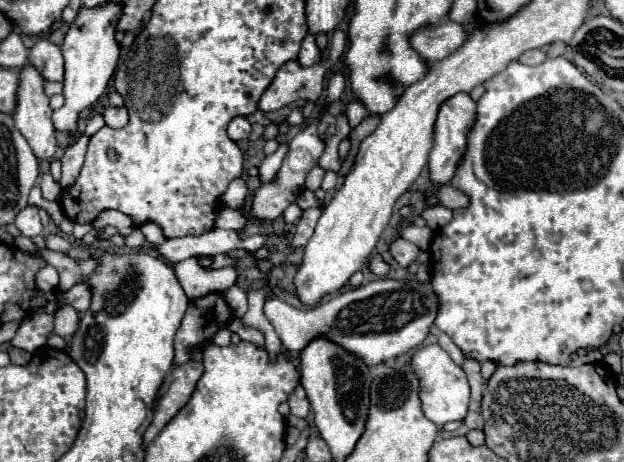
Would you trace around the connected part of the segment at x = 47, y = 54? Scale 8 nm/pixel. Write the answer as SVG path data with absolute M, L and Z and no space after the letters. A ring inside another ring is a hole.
M39 39L29 53L29 63L39 69L47 81L63 81L63 53L61 47L49 39Z

